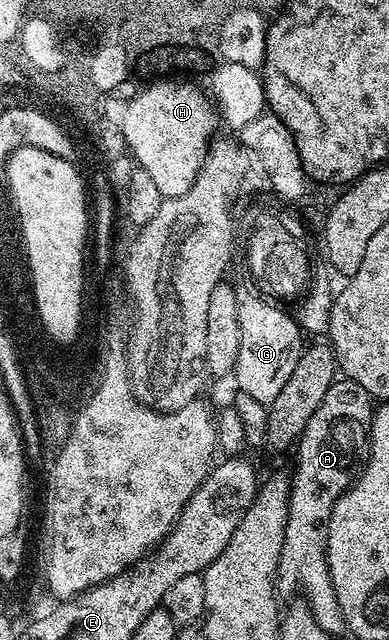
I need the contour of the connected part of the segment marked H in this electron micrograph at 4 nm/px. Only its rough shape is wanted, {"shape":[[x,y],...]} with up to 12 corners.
{"shape":[[194,82],[121,109],[138,167],[185,194],[220,128]]}

